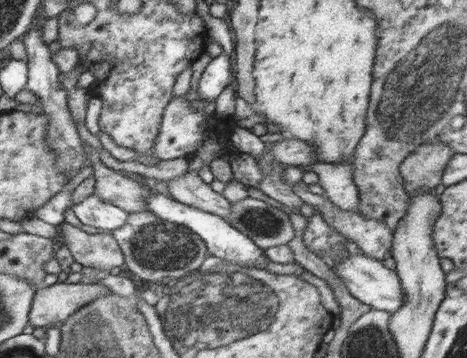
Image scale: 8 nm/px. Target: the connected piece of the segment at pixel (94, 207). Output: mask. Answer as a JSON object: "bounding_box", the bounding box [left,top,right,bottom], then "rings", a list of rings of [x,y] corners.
{"bounding_box":[72,193,130,232],"rings":[[[97,193],[75,204],[72,211],[82,224],[109,232],[114,232],[115,229],[121,229],[123,225],[127,225],[130,214],[129,211],[112,203],[104,202],[97,197]]]}

